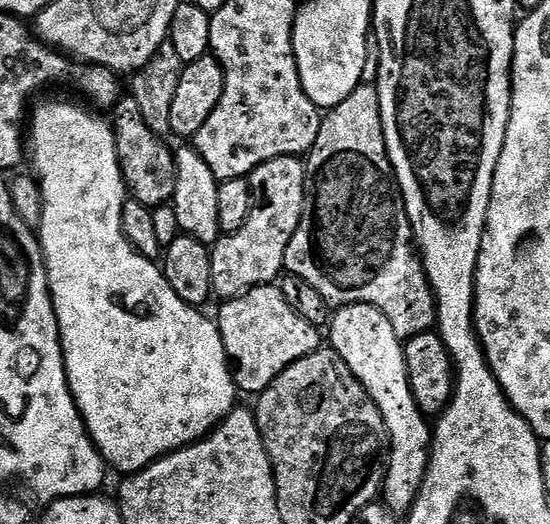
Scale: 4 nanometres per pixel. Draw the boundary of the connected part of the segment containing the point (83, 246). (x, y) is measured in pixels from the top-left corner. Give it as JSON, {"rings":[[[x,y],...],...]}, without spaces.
{"rings":[[[49,99],[41,103],[32,111],[27,119],[27,151],[33,154],[32,174],[35,176],[41,189],[41,222],[39,224],[39,238],[41,251],[45,254],[45,268],[49,274],[49,292],[53,298],[53,308],[57,314],[57,333],[61,340],[61,352],[65,354],[65,372],[73,399],[81,418],[85,420],[85,428],[93,439],[97,450],[101,452],[102,459],[110,468],[124,473],[136,473],[145,467],[151,466],[155,460],[163,458],[170,451],[178,451],[204,439],[219,423],[224,423],[234,407],[239,403],[237,383],[233,379],[233,372],[229,366],[229,358],[223,349],[221,330],[212,318],[209,319],[198,308],[187,305],[171,289],[164,270],[154,260],[141,255],[129,244],[125,236],[121,214],[125,208],[127,190],[124,174],[121,172],[120,159],[116,151],[116,137],[112,126],[104,123],[88,106],[80,107],[77,103],[68,103],[65,99]]]}

